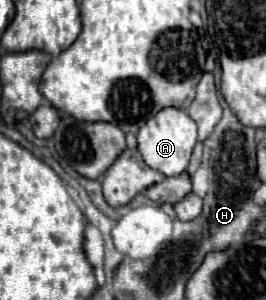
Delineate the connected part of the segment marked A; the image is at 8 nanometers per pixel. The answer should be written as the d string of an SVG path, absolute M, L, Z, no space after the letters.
M166 107L160 109L150 121L146 121L146 125L138 131L138 151L142 153L144 161L152 167L158 169L160 173L164 173L166 177L176 177L180 173L186 171L192 149L198 141L198 133L196 133L196 123L194 119L190 119L182 109L178 107Z

